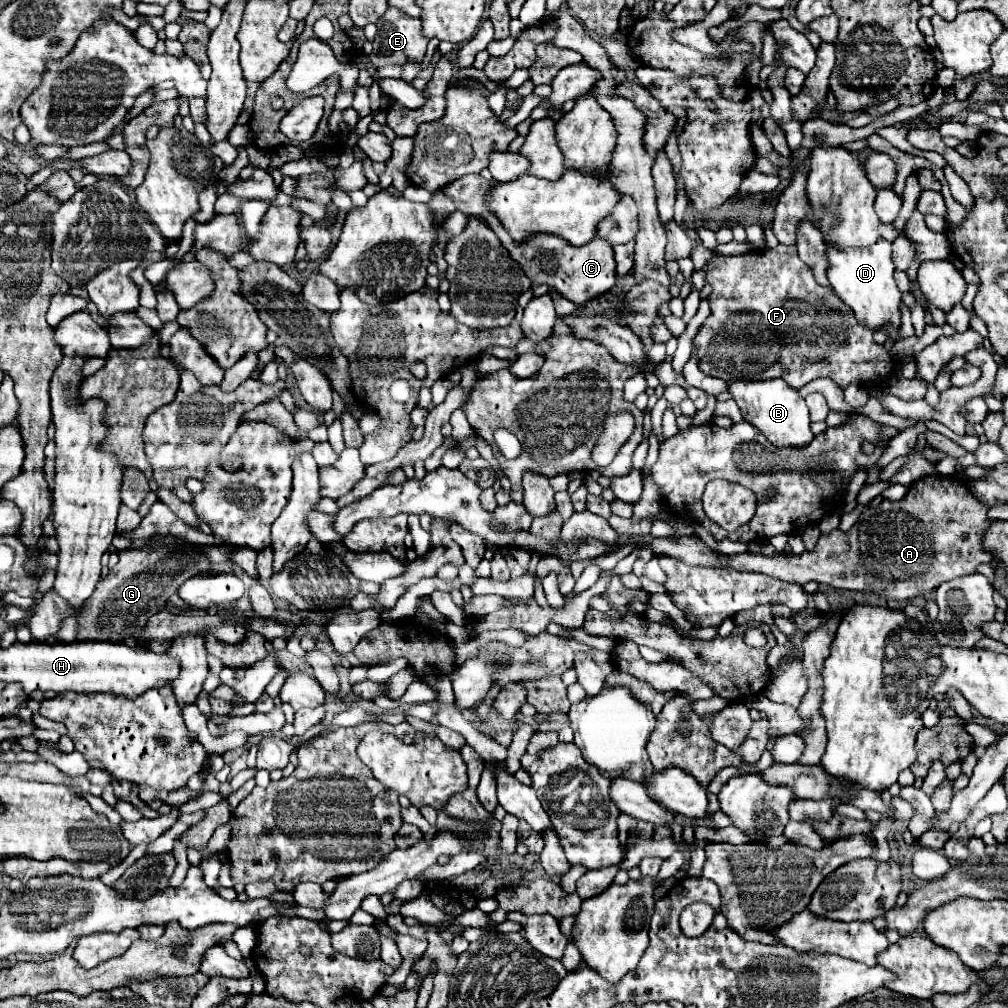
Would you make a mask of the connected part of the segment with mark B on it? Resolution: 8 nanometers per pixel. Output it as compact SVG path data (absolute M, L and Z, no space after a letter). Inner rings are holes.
M765 380L765 382L729 382L729 392L733 400L739 404L743 412L743 420L753 424L773 446L777 448L797 448L807 446L813 440L813 432L809 428L809 410L805 400L797 390L791 390L785 380Z

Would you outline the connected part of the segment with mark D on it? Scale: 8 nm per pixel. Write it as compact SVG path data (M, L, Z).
M877 240L873 246L867 248L827 248L827 258L829 258L829 282L835 290L835 294L853 310L857 316L859 324L871 328L873 332L877 330L887 330L889 340L901 340L903 336L899 334L901 328L901 292L893 280L893 260L891 260L891 242L889 240Z

